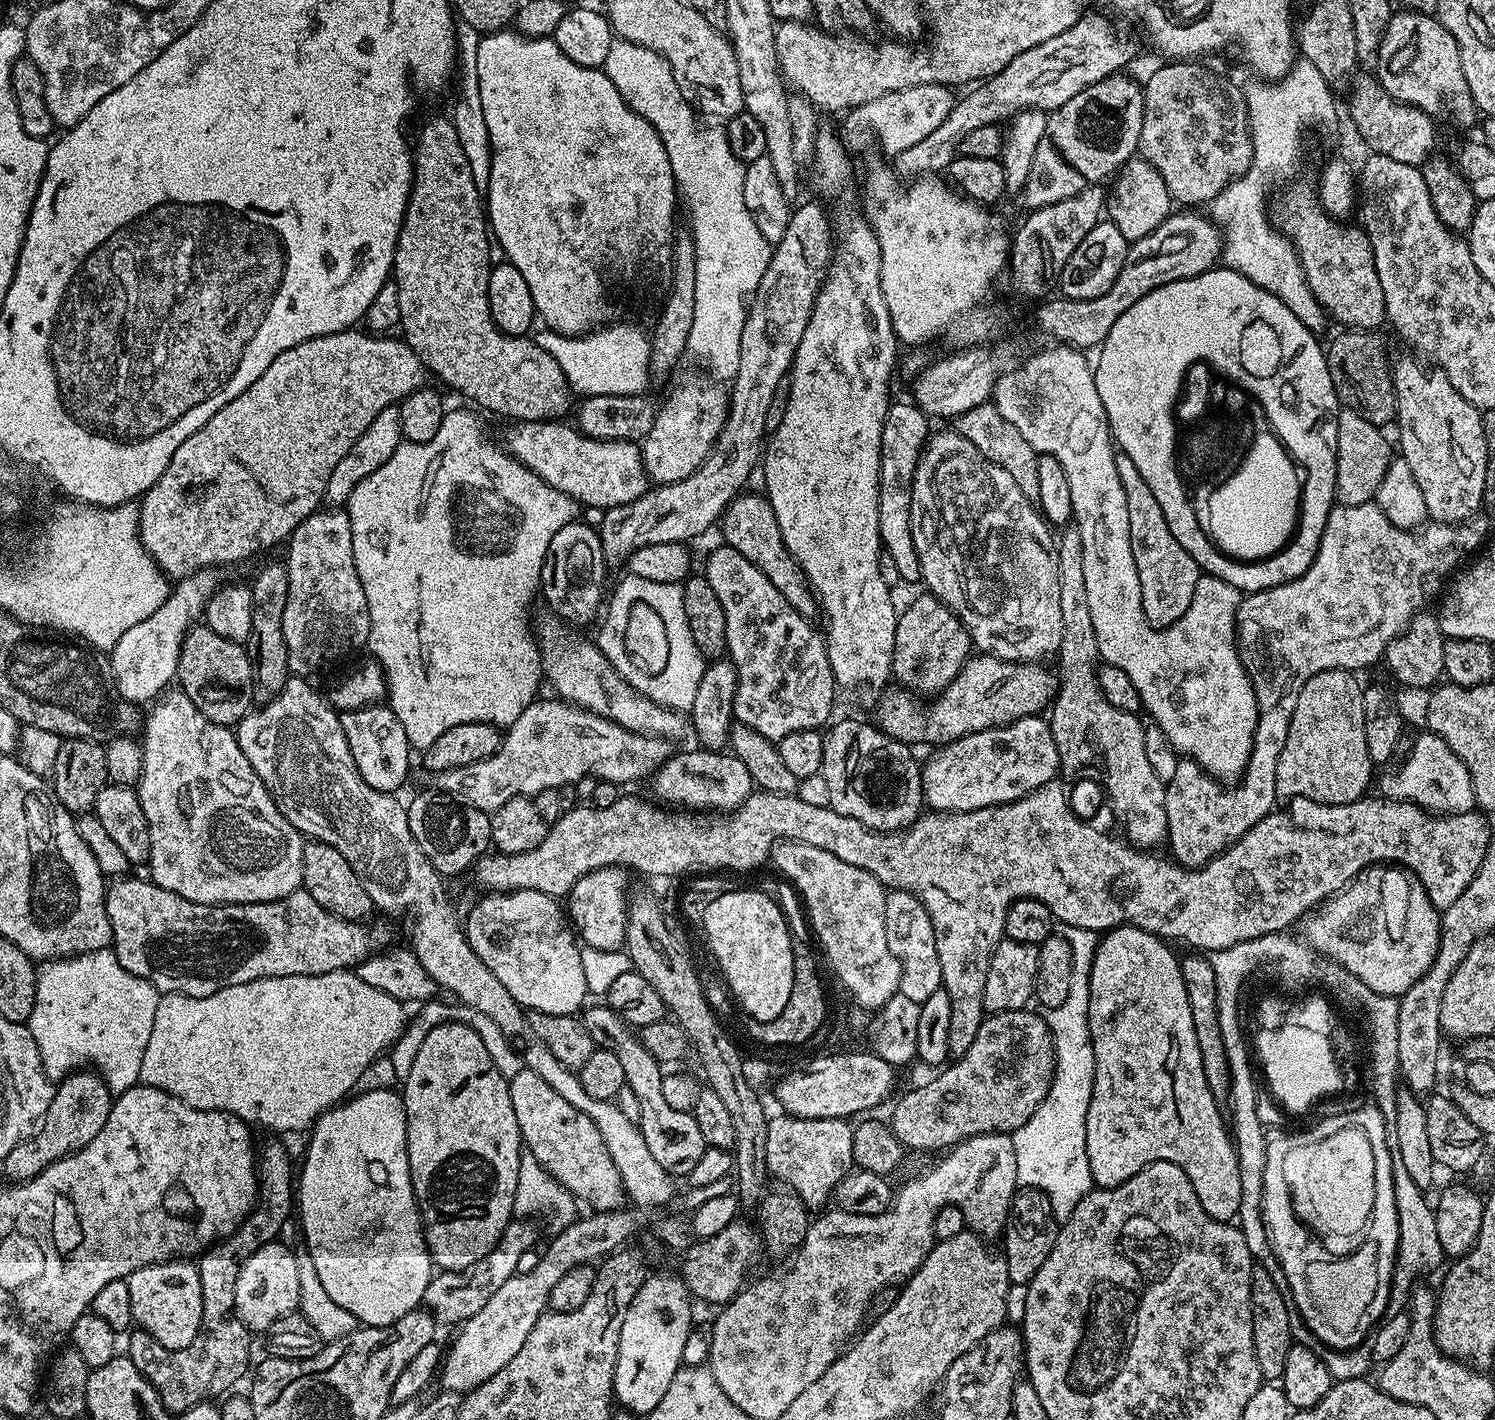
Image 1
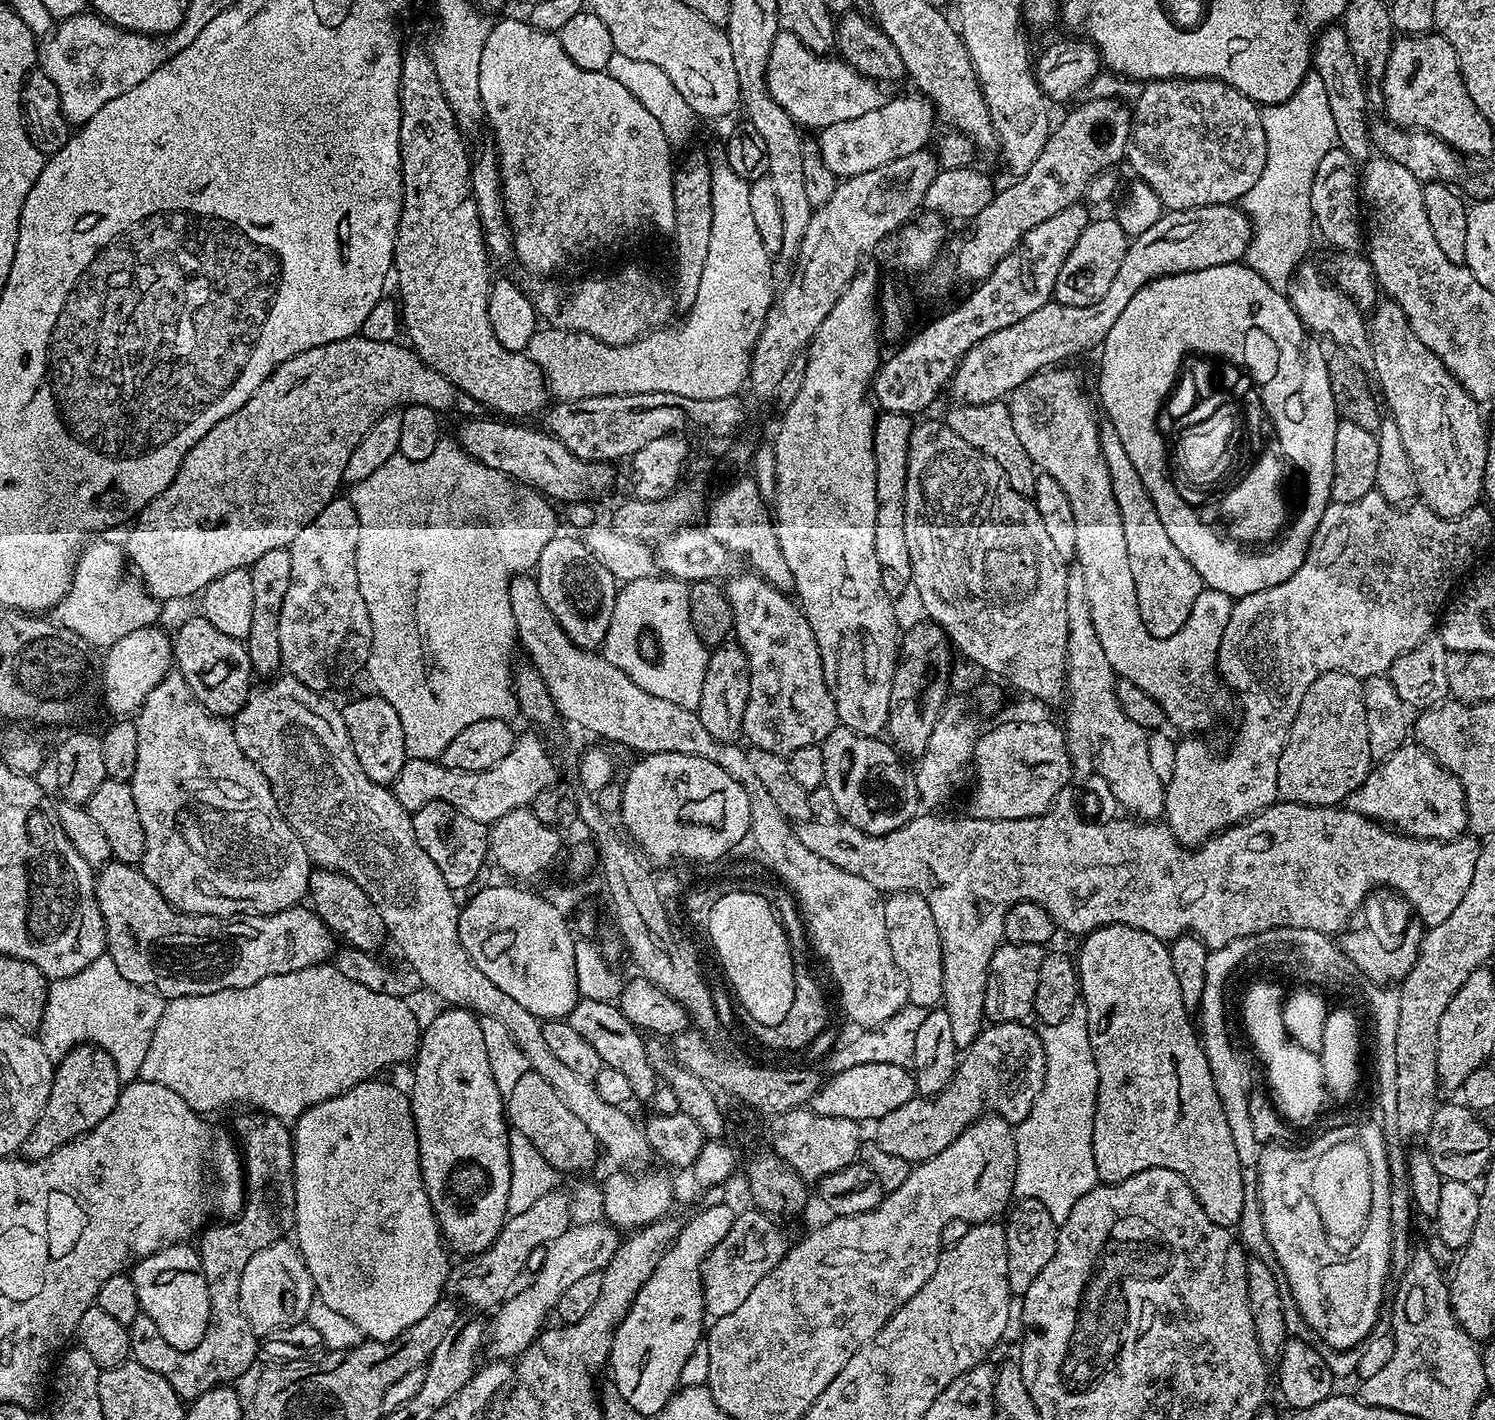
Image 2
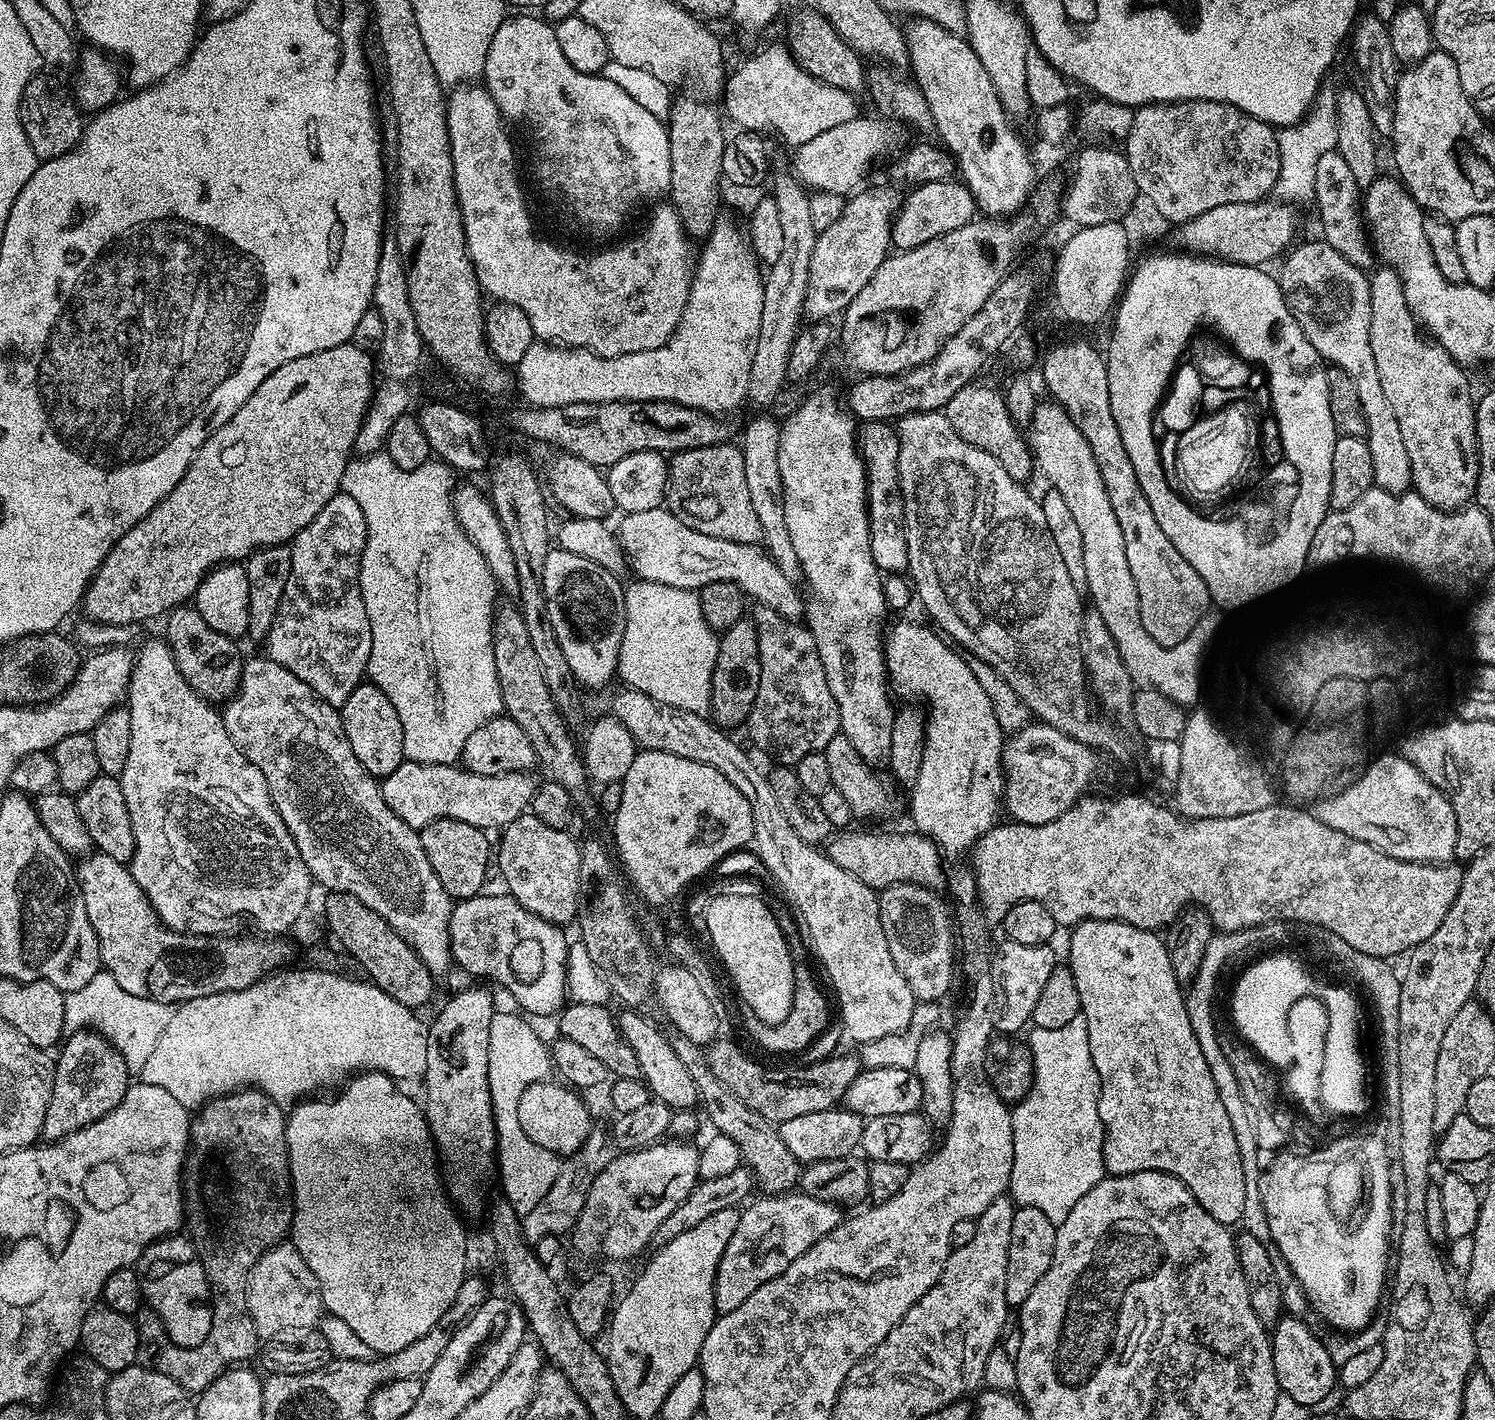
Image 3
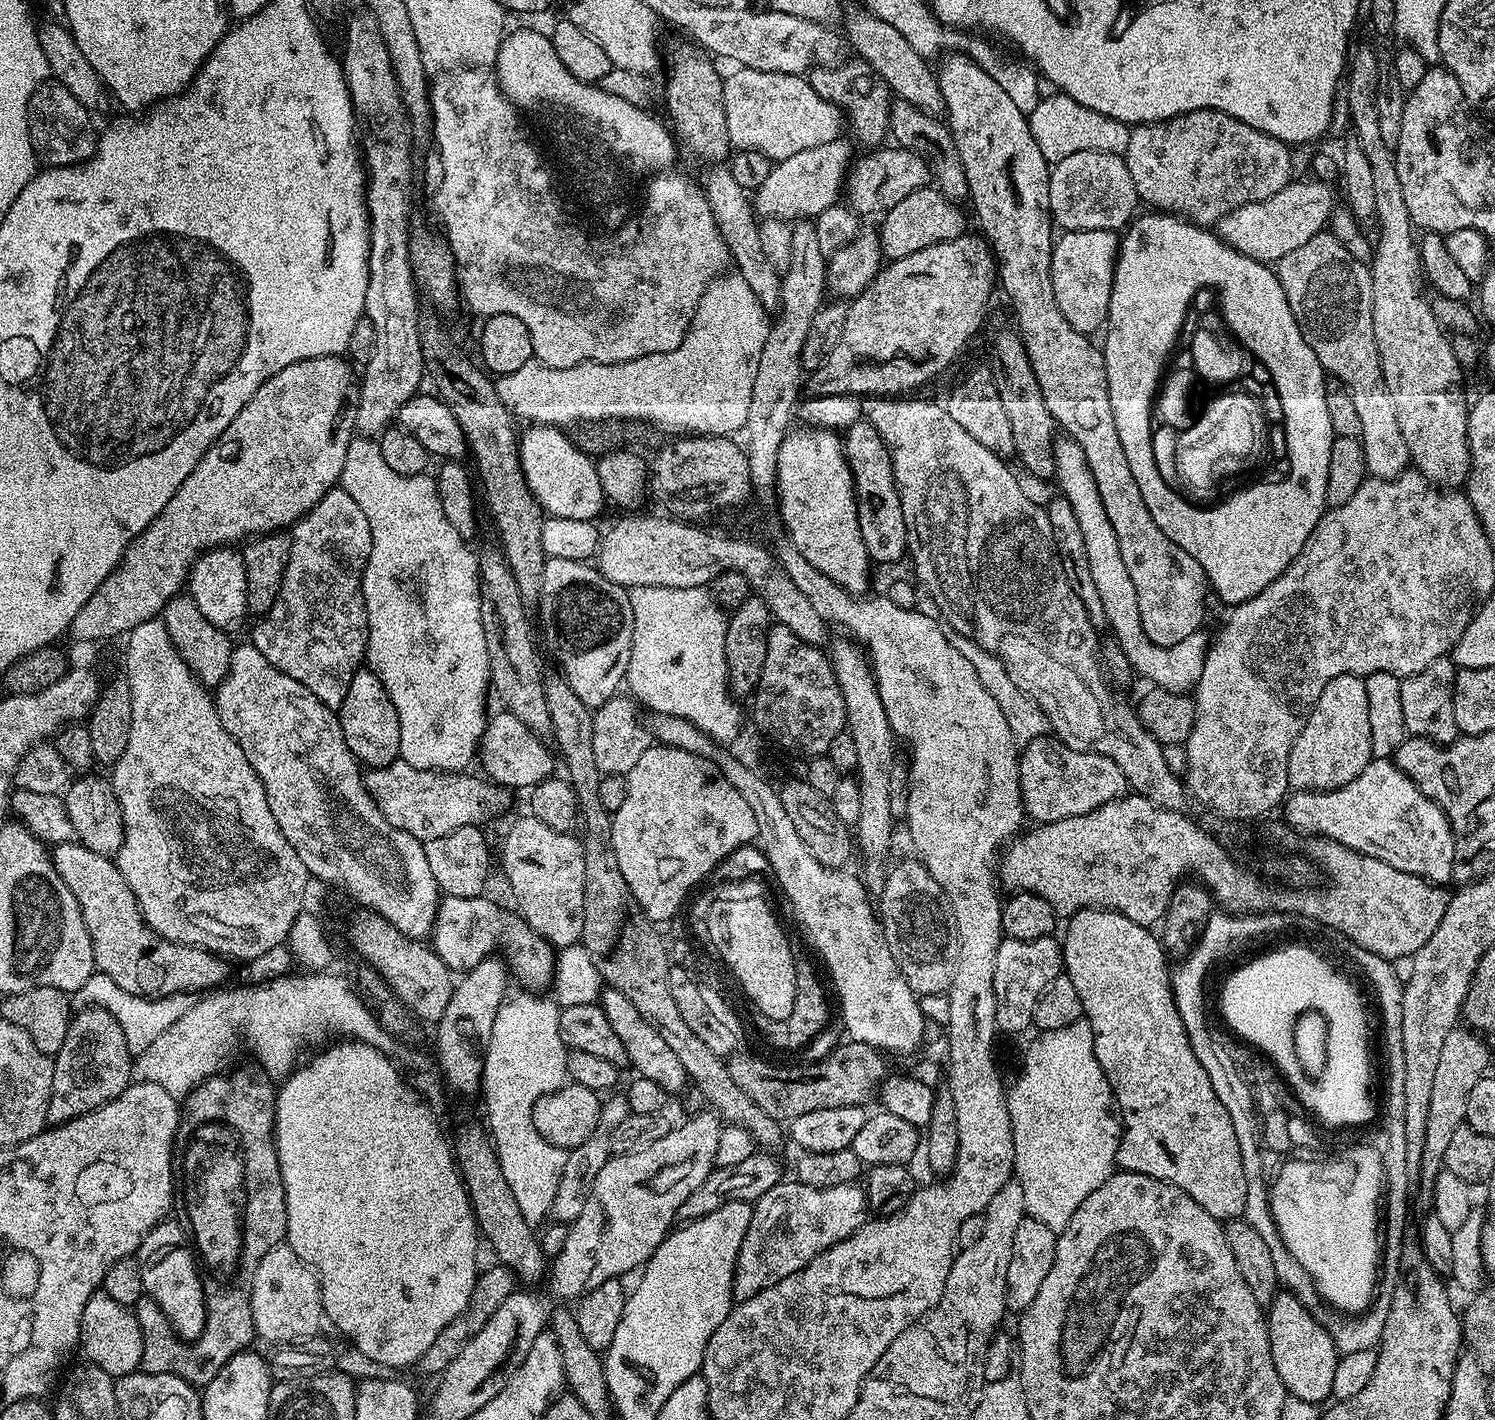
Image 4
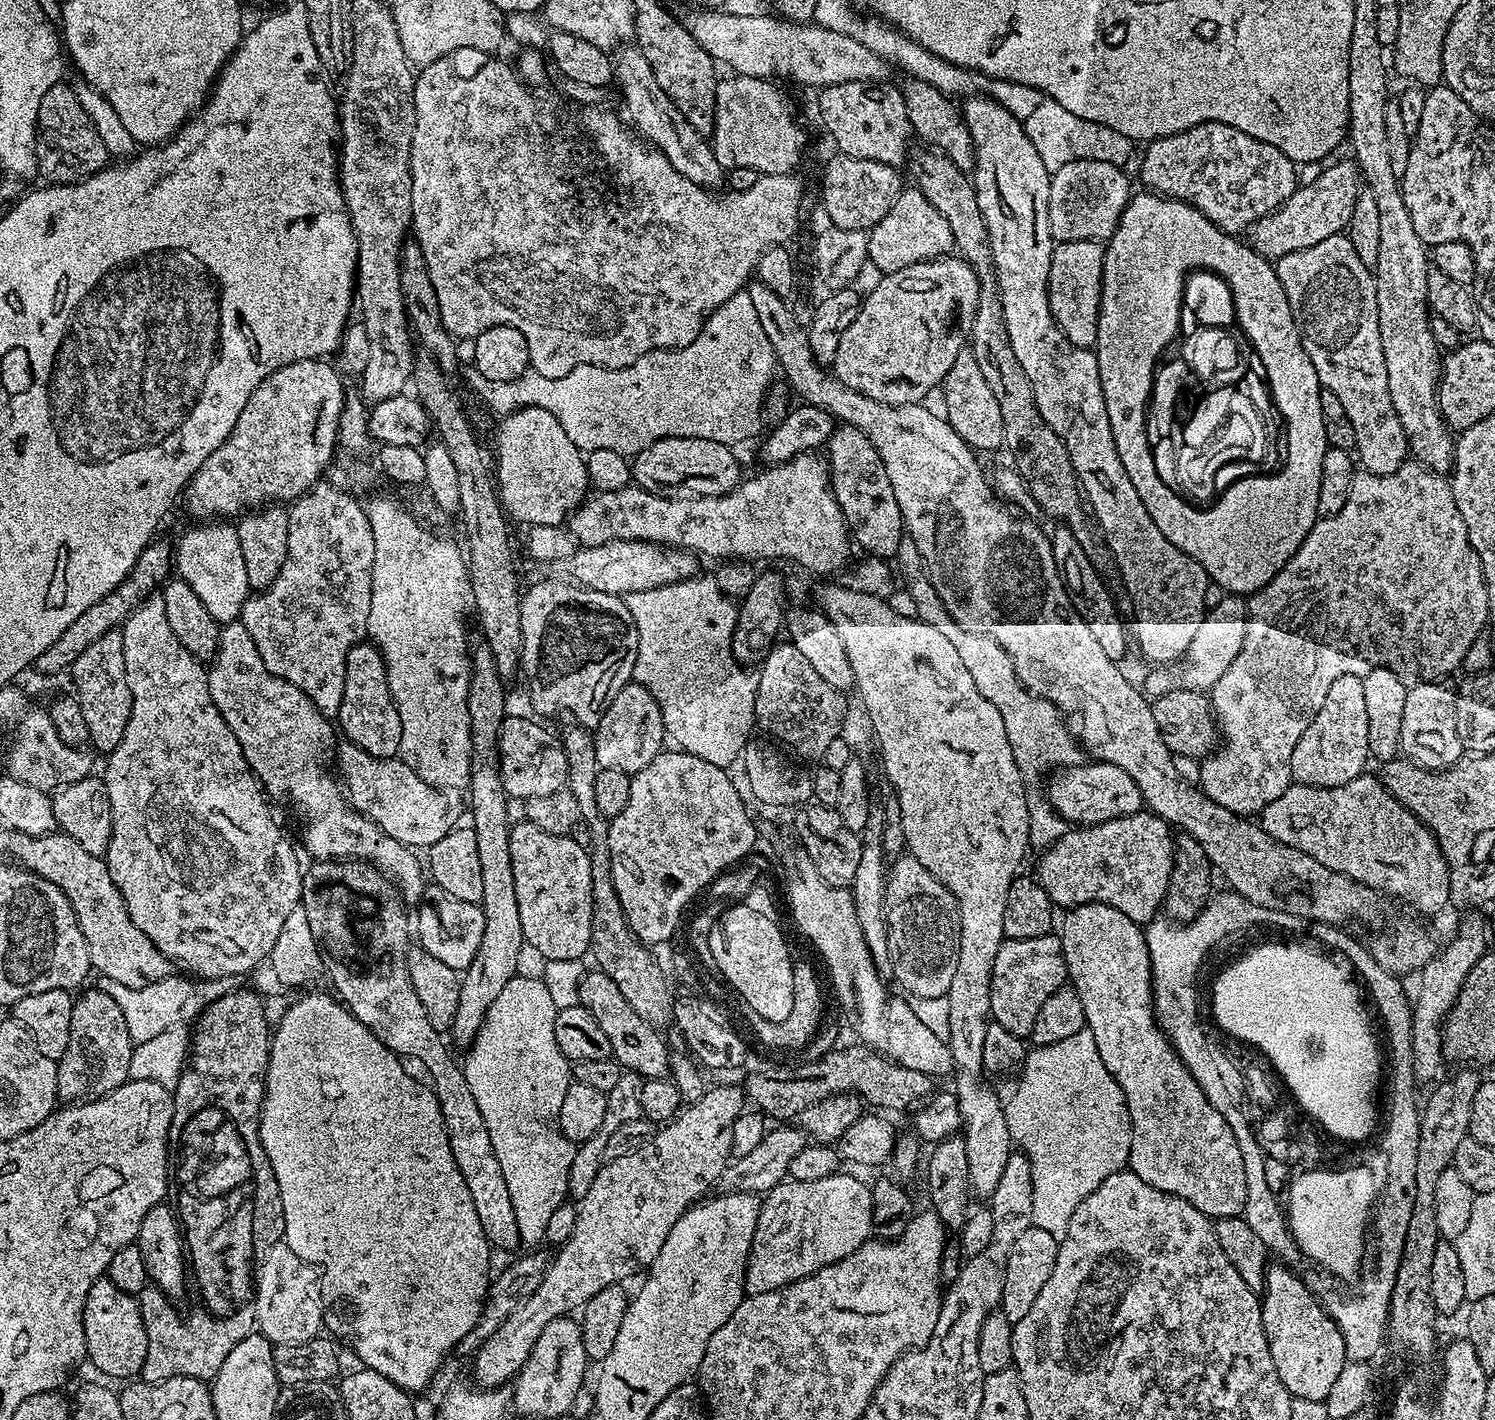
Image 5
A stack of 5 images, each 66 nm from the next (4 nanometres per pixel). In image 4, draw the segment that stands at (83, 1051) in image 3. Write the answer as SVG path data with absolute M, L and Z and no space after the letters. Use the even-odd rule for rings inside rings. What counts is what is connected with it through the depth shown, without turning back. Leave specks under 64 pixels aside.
M84 1006L71 1017L65 1042L58 1050L54 1066L54 1086L48 1103L48 1124L65 1124L118 1098L133 1083L134 1053L129 1050L126 1034L105 1008Z

